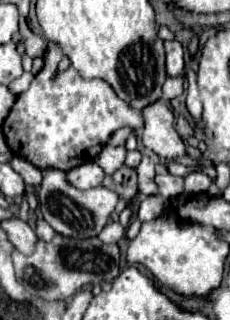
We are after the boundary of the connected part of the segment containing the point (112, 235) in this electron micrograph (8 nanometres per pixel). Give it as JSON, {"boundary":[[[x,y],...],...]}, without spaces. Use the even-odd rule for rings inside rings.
{"boundary":[[[110,222],[108,226],[104,226],[104,230],[98,234],[98,238],[102,242],[110,244],[110,242],[118,242],[124,236],[124,232],[126,232],[126,228],[120,222]]]}

